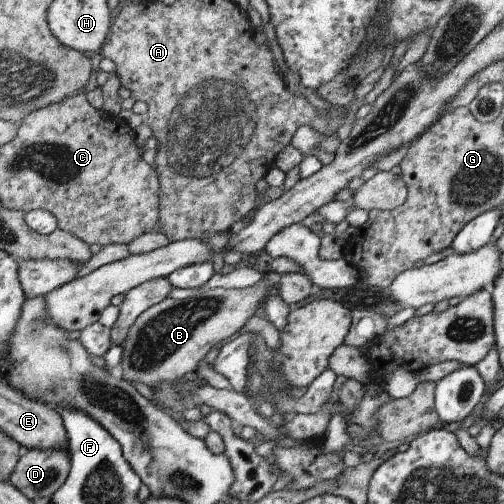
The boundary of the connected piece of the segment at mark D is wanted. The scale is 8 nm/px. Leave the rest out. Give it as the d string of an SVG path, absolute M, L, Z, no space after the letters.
M29 447L21 450L7 481L30 501L49 498L63 484L69 469L68 452Z

